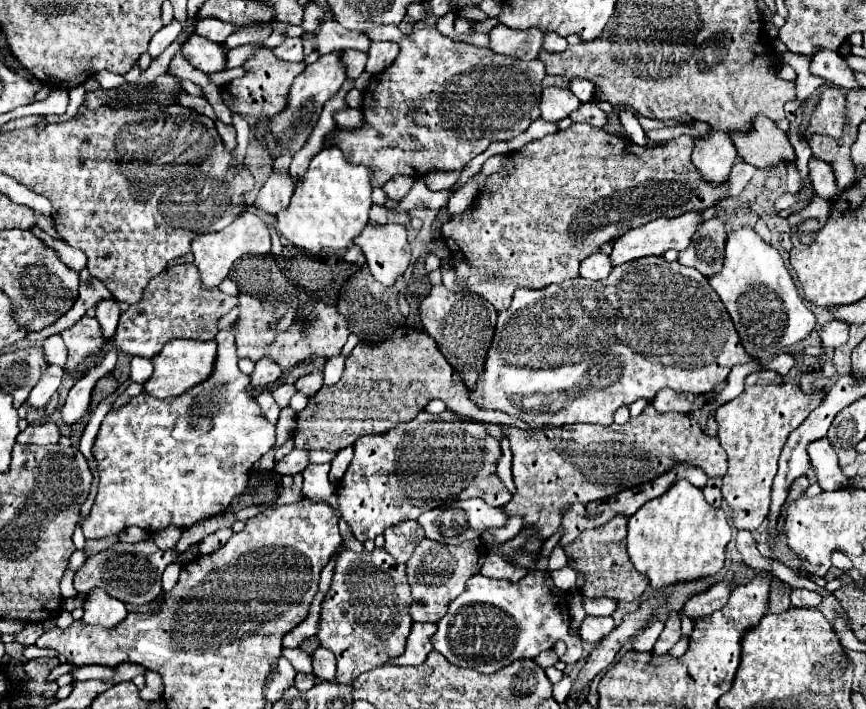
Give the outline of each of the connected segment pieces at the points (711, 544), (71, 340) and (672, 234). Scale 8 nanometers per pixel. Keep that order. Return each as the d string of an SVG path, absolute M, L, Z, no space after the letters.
M680 479L680 483L672 483L672 487L656 497L644 503L630 519L628 519L628 555L636 567L636 571L648 575L650 585L654 589L660 589L670 583L678 581L692 581L706 575L716 575L724 565L724 549L732 537L732 529L728 523L728 513L722 507L712 507L700 487L692 487L692 483Z
M84 315L70 329L62 331L62 339L68 347L68 361L64 369L76 369L86 355L100 351L104 345L96 317L88 317L88 315Z
M684 213L684 215L672 217L672 219L666 219L666 217L654 219L642 227L636 227L636 229L626 231L624 235L616 237L612 253L610 253L610 261L616 267L616 265L622 265L622 263L646 257L646 255L664 255L664 251L668 251L668 249L676 249L676 251L686 249L700 223L702 223L702 219L698 217L698 213Z

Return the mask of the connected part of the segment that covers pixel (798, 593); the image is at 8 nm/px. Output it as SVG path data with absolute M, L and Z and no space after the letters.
M794 589L790 595L790 601L794 607L816 607L822 601L822 597L820 593L814 593L808 589Z

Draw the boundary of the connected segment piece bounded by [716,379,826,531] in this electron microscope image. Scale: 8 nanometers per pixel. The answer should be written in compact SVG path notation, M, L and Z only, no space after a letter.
M768 383L752 385L734 401L716 411L718 439L728 455L728 471L722 479L722 497L730 507L730 517L736 529L756 531L768 517L770 487L778 471L778 457L788 435L820 405L826 391L804 393L800 383Z

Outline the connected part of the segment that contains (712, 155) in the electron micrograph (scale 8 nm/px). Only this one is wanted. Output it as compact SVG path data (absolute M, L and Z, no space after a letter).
M710 127L710 133L694 139L692 161L708 181L724 181L736 161L736 149L728 135Z

